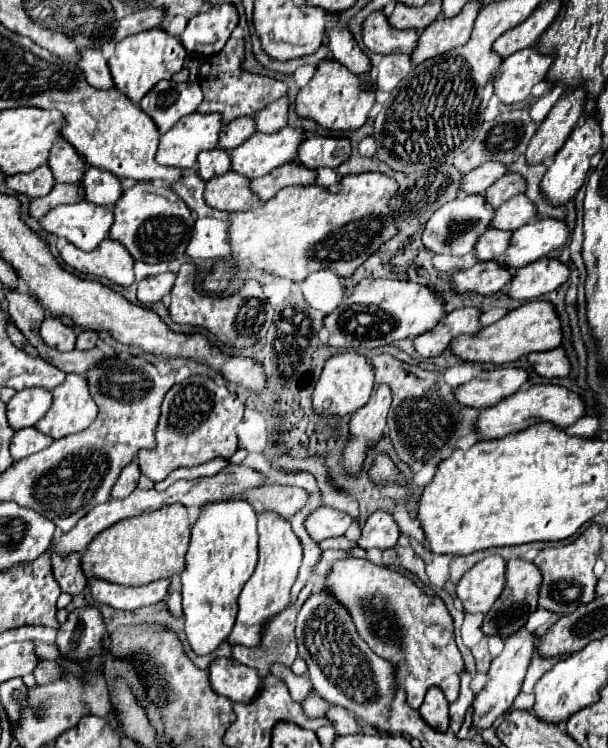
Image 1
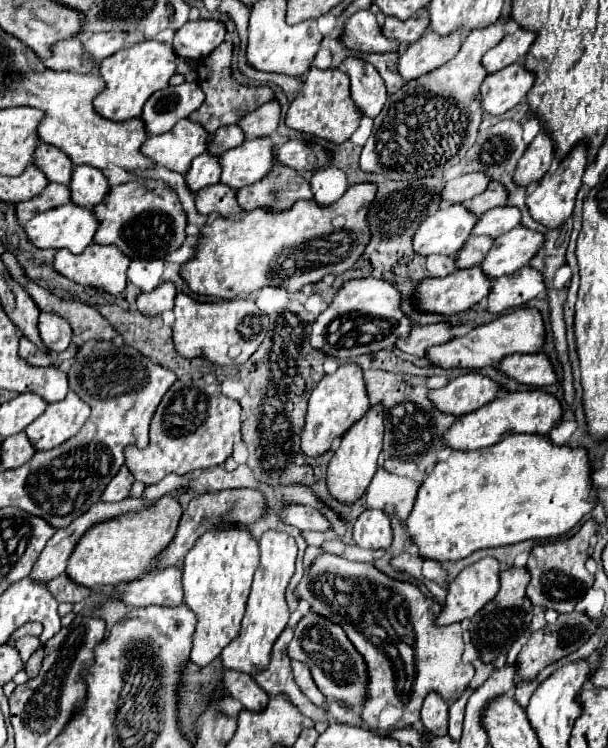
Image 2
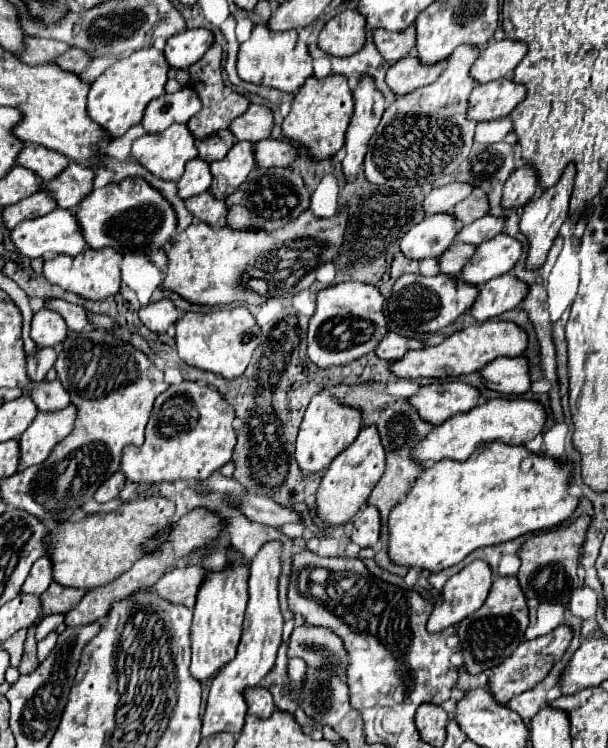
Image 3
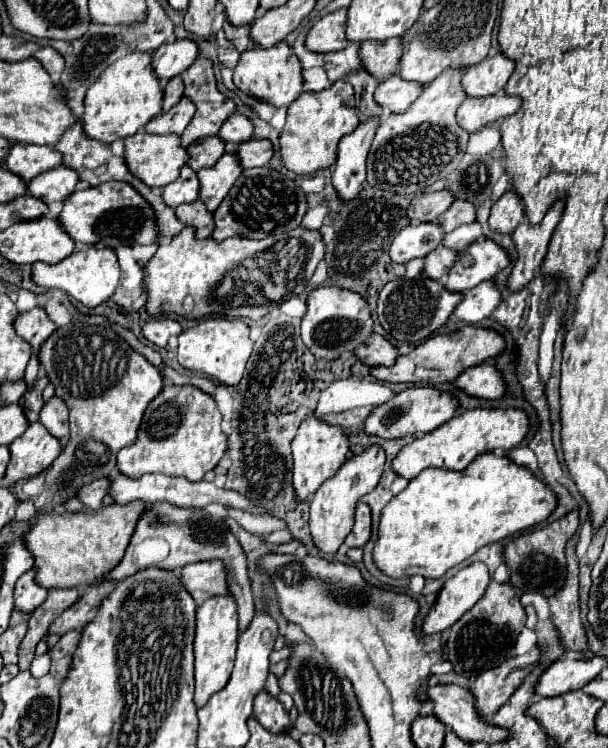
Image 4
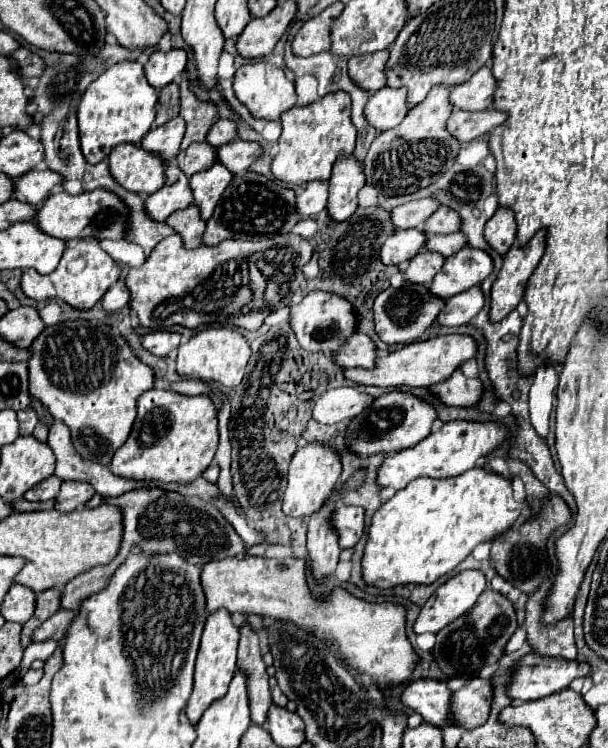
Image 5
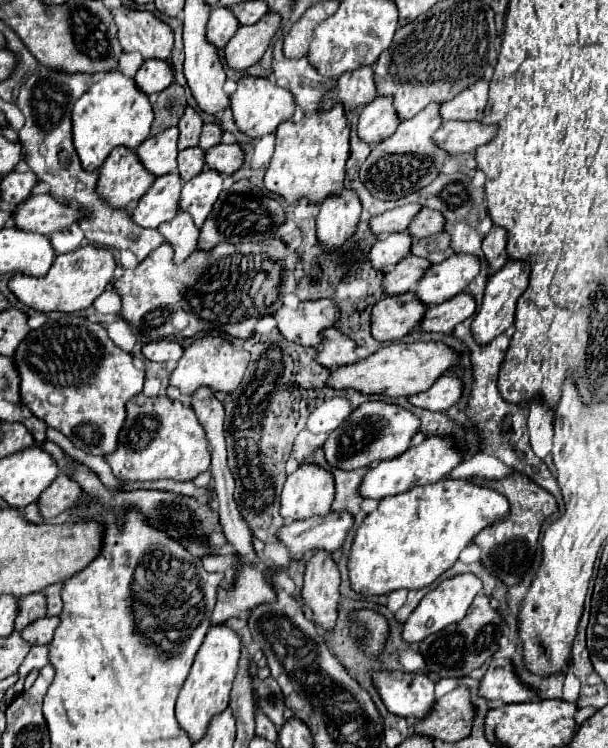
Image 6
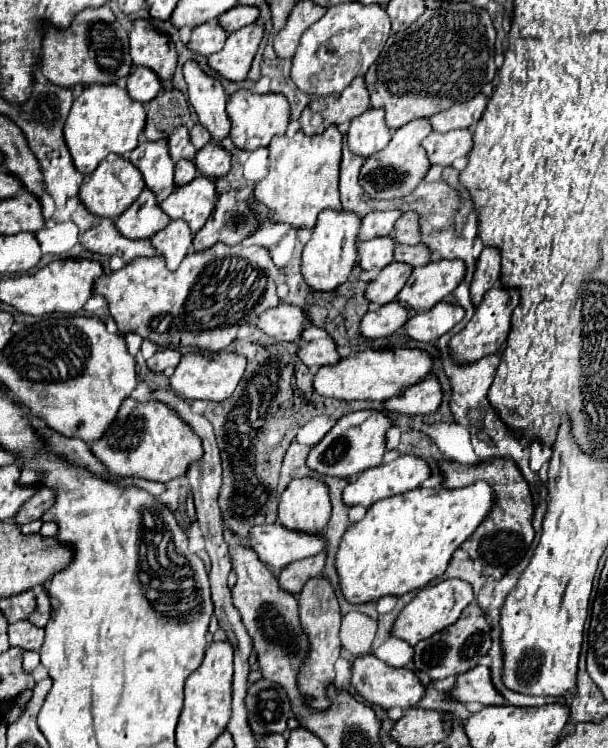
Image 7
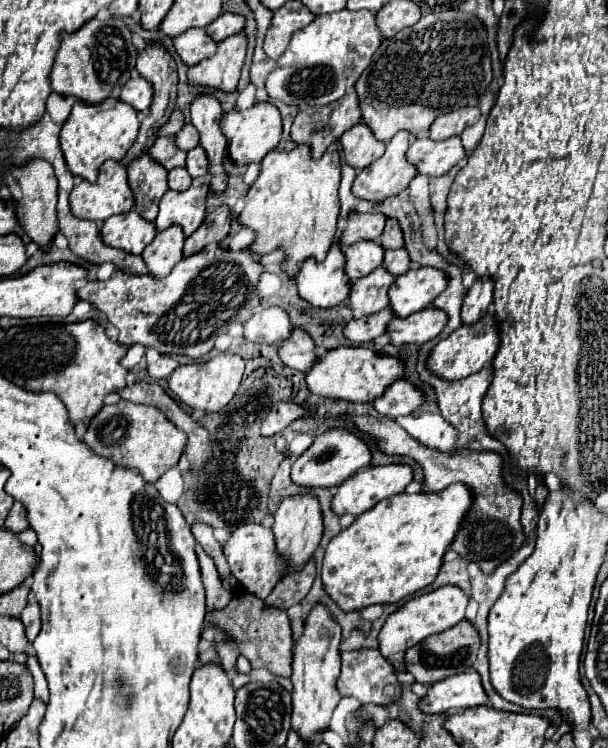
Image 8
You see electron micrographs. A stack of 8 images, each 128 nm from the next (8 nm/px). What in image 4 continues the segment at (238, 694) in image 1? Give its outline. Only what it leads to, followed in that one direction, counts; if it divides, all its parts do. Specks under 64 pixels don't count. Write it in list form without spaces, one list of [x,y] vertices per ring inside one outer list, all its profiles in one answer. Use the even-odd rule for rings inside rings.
[[[260,690],[260,694],[254,696],[254,718],[270,732],[290,730],[292,726],[282,702],[266,694],[266,690]]]

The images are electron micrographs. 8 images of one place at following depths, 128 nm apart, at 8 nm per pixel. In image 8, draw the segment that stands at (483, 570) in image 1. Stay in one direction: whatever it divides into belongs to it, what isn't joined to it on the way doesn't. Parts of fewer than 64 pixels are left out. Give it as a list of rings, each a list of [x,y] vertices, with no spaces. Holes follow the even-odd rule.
[[[444,586],[428,594],[420,594],[412,600],[408,600],[402,608],[398,608],[394,614],[388,616],[386,624],[380,630],[380,652],[390,658],[400,650],[408,650],[414,644],[422,642],[424,638],[432,634],[440,634],[452,626],[456,626],[464,618],[464,610],[468,604],[468,596],[458,586]]]

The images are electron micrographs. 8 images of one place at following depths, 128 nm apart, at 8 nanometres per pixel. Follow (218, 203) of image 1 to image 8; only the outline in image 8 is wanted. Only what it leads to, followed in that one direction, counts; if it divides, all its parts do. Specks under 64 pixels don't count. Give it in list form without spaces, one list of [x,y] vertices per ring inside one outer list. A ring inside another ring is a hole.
[[[170,226],[168,230],[158,232],[156,238],[142,252],[142,258],[144,258],[150,274],[154,274],[158,278],[170,274],[170,270],[184,256],[184,252],[182,252],[184,240],[186,240],[186,236],[180,226]]]

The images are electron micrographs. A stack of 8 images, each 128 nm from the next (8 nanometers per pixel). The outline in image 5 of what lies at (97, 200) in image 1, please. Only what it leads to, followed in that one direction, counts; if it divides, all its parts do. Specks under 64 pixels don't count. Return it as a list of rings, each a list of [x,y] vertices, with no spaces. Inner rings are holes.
[[[48,168],[32,170],[24,174],[20,180],[16,180],[14,198],[28,202],[32,206],[40,206],[40,202],[44,202],[52,194],[52,188],[62,184],[64,184],[64,178],[60,174],[54,174]]]

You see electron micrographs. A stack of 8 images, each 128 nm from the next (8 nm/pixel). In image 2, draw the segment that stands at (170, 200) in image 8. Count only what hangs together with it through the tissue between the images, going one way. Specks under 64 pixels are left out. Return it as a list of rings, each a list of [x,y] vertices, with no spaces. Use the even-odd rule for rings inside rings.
[[[266,136],[266,138],[244,140],[242,146],[228,150],[226,154],[220,156],[220,166],[222,166],[220,182],[226,182],[236,190],[252,182],[258,182],[276,164],[274,148],[276,144]]]

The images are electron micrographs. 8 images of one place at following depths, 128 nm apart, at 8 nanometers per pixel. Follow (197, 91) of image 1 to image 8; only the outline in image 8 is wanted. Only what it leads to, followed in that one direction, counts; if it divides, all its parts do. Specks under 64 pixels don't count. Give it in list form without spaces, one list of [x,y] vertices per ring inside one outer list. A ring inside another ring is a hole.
[[[140,154],[128,164],[128,180],[136,196],[136,210],[146,218],[154,220],[158,214],[158,202],[168,188],[168,172],[150,158],[150,154]]]

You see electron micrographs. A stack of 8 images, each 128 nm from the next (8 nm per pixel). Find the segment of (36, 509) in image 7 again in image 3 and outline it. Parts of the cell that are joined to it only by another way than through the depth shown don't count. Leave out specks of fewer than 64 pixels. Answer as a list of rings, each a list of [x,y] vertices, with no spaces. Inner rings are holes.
[[[122,472],[112,474],[112,476],[98,488],[98,492],[94,494],[94,500],[100,502],[100,504],[104,504],[104,502],[108,502],[108,500],[118,498],[118,494],[120,494],[122,488],[124,488],[124,484],[126,484],[126,476],[124,476]]]

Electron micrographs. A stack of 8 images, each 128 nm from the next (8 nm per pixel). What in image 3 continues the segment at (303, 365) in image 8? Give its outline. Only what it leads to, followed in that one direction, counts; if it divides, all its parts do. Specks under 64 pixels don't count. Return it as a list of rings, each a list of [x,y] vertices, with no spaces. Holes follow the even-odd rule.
[[[390,332],[382,342],[380,346],[376,348],[376,354],[384,360],[400,360],[408,350],[412,348],[424,348],[426,344],[418,338],[406,338],[406,336],[400,336],[396,332]]]

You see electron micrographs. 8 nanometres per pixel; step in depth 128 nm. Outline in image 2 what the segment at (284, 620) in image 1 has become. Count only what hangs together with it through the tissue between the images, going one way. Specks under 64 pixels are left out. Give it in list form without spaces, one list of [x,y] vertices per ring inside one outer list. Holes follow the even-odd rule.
[[[286,626],[286,630],[282,630],[280,638],[274,642],[272,654],[270,654],[270,666],[266,670],[260,670],[258,674],[254,674],[254,680],[258,686],[262,686],[270,696],[284,692],[288,694],[288,698],[298,706],[298,710],[306,716],[310,716],[316,722],[330,722],[328,720],[328,712],[318,708],[316,704],[312,704],[296,686],[296,682],[292,680],[292,668],[290,668],[290,658],[288,658],[288,644],[294,636],[294,628]]]

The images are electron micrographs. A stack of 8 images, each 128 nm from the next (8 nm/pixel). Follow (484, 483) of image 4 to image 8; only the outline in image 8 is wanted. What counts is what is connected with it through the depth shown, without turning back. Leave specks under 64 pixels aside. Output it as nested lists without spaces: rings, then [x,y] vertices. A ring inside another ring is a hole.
[[[458,482],[442,492],[404,492],[384,498],[328,544],[322,566],[326,592],[344,612],[350,612],[370,604],[394,604],[426,588],[438,576],[442,558],[472,506],[472,496],[470,486]]]

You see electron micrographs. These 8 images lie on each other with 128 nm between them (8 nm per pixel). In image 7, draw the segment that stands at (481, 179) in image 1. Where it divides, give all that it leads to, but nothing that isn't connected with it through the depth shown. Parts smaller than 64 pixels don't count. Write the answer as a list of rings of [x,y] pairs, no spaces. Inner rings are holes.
[[[402,210],[372,212],[372,214],[364,216],[358,238],[360,240],[372,240],[376,236],[390,236],[394,232],[394,224],[400,216],[402,216]]]

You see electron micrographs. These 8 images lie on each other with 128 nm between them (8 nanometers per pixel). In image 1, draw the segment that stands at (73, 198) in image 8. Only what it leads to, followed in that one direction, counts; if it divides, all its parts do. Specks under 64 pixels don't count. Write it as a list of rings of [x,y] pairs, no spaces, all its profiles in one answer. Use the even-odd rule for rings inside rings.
[[[194,112],[180,118],[166,134],[162,134],[156,162],[162,166],[190,168],[202,150],[218,146],[218,136],[222,130],[220,114],[200,114]]]

